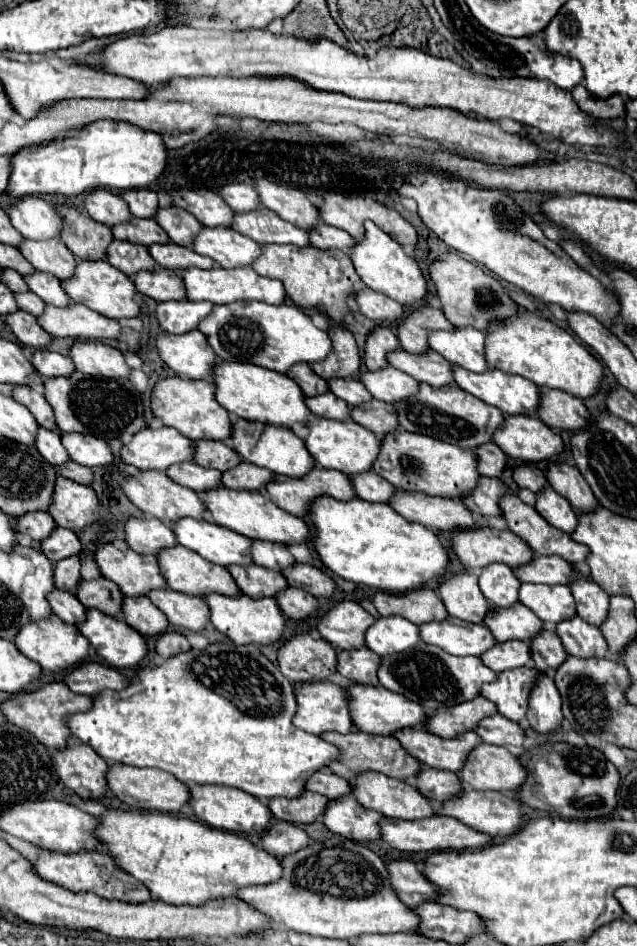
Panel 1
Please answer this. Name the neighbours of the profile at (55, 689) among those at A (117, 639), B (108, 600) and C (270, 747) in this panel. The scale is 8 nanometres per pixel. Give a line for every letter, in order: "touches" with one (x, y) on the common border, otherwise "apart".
A: apart
B: apart
C: touches (77, 713)

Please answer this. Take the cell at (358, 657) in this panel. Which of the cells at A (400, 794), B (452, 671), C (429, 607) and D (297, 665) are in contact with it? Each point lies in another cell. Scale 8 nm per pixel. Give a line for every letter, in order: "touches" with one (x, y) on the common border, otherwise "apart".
A: apart
B: touches (377, 672)
C: apart
D: touches (337, 661)

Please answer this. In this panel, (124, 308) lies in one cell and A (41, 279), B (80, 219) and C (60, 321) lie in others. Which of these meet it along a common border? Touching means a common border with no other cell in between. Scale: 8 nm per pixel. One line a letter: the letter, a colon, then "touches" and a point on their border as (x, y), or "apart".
A: touches (66, 291)
B: touches (92, 260)
C: touches (94, 310)

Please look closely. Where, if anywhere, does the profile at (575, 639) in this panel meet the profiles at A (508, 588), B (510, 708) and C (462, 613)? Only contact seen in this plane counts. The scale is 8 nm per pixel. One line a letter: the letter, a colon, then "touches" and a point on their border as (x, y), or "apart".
A: apart
B: apart
C: apart

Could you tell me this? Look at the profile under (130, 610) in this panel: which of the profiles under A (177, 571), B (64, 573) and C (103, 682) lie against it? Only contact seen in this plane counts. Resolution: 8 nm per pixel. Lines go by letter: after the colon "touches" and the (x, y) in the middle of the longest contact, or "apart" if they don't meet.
A: apart
B: apart
C: apart

